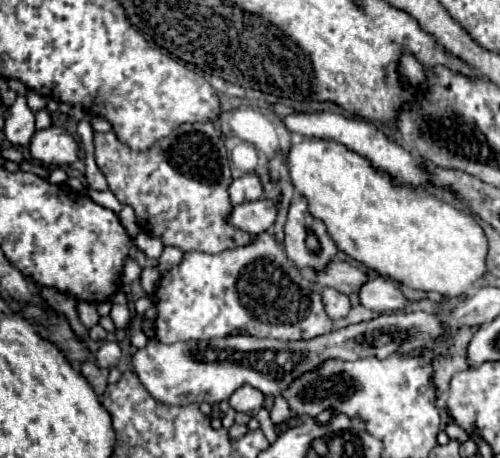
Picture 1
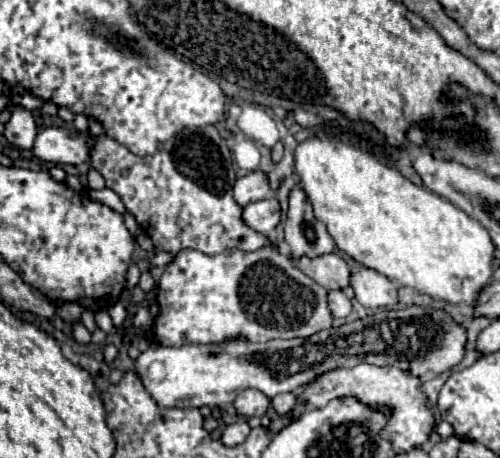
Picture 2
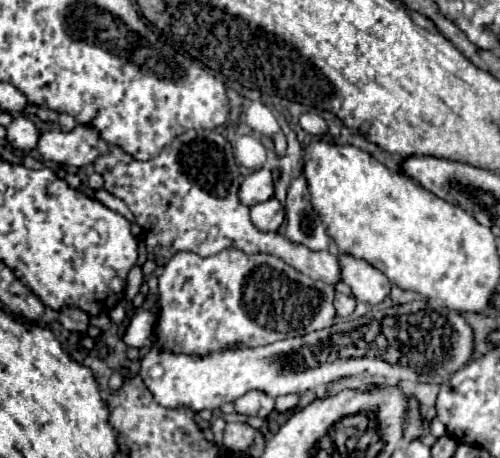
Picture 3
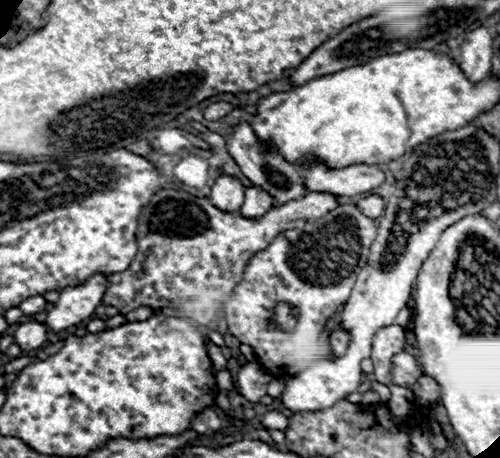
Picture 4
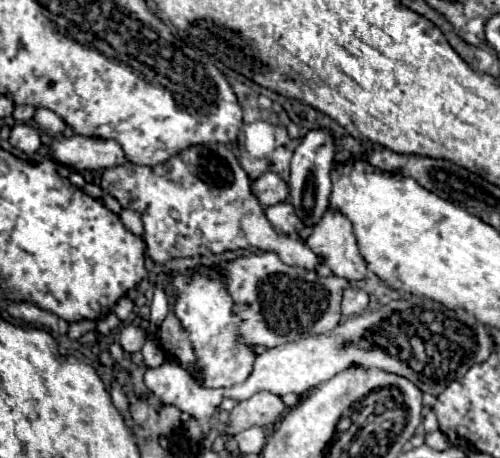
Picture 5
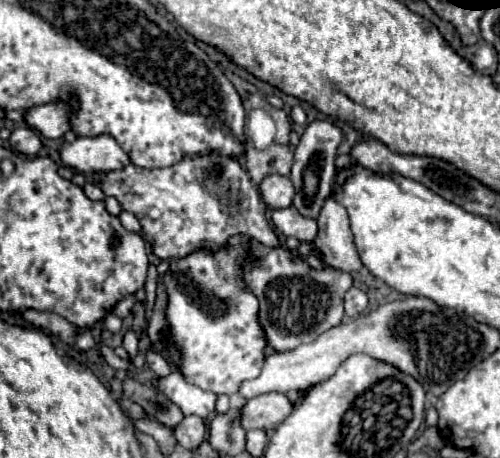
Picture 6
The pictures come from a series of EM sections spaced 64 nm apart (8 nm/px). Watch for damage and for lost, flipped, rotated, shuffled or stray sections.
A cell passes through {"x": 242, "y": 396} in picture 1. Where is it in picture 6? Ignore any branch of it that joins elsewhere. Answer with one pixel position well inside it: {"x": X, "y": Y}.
{"x": 266, "y": 411}

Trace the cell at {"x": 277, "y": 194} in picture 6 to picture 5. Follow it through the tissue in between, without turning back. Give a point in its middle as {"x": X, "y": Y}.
{"x": 270, "y": 189}

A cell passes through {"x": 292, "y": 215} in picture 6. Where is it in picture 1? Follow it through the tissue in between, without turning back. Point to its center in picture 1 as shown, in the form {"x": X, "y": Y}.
{"x": 253, "y": 218}

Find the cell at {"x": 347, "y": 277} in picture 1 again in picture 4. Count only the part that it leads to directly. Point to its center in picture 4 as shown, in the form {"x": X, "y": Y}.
{"x": 192, "y": 256}

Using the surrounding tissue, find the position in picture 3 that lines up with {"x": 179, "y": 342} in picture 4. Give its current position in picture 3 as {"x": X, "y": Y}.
{"x": 119, "y": 252}

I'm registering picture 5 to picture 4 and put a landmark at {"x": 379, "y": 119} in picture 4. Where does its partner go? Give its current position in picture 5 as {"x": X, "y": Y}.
{"x": 418, "y": 251}

